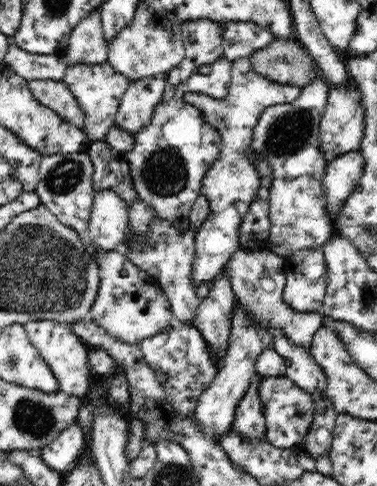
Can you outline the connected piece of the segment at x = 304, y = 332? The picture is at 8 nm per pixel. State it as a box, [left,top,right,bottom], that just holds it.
[221,246,323,353]

